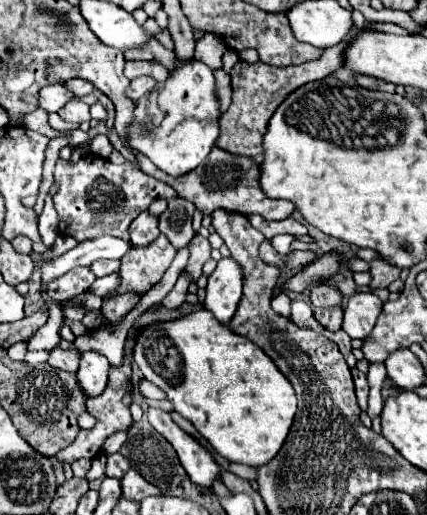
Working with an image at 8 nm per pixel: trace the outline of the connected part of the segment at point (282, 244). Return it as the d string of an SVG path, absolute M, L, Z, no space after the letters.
M278 235L278 237L274 237L270 243L272 243L272 247L278 251L278 255L286 255L288 251L290 251L290 243L294 241L294 237L292 235Z

